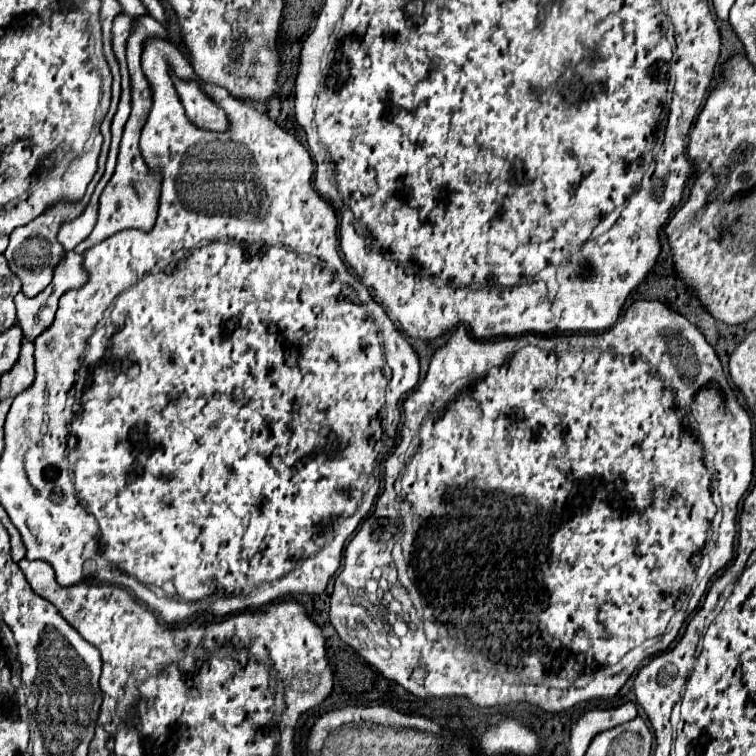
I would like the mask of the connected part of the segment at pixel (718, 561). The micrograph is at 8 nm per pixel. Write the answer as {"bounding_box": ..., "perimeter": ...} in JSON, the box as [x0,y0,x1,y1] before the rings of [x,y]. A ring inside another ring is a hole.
{"bounding_box":[330,301,754,713],"perimeter":[[[634,301],[626,309],[622,319],[616,323],[616,327],[608,329],[608,335],[604,335],[604,333],[600,333],[600,335],[576,333],[574,335],[572,333],[572,335],[562,335],[556,341],[548,339],[548,337],[524,335],[524,337],[514,337],[514,339],[502,339],[500,343],[502,343],[504,353],[510,347],[508,355],[504,355],[506,359],[500,365],[476,367],[476,363],[480,359],[482,359],[482,363],[488,363],[488,355],[484,355],[484,341],[474,339],[468,333],[468,329],[464,325],[460,325],[452,333],[450,341],[444,347],[440,347],[432,357],[430,369],[428,369],[424,381],[404,401],[402,441],[396,447],[394,457],[386,459],[384,489],[378,495],[372,513],[362,521],[360,529],[356,531],[356,535],[352,537],[352,541],[348,543],[348,547],[344,551],[344,565],[342,565],[340,575],[334,581],[334,591],[330,595],[330,621],[346,645],[350,645],[360,657],[364,657],[384,677],[400,683],[406,691],[414,693],[416,697],[464,695],[474,705],[480,705],[480,707],[506,705],[510,701],[528,701],[528,703],[538,705],[544,711],[552,711],[552,713],[558,711],[560,713],[560,711],[570,709],[576,703],[588,701],[588,699],[614,697],[622,689],[622,685],[628,681],[632,671],[640,665],[642,659],[651,658],[656,653],[664,651],[676,639],[676,635],[682,627],[682,621],[688,617],[688,613],[692,613],[690,609],[694,609],[698,605],[700,597],[693,596],[704,595],[712,573],[723,570],[731,562],[732,555],[734,555],[734,537],[736,537],[736,521],[734,519],[736,519],[738,501],[746,493],[746,489],[752,481],[752,467],[754,467],[752,421],[750,421],[748,411],[742,407],[742,403],[738,399],[738,391],[730,385],[730,381],[728,381],[728,377],[720,365],[720,359],[714,353],[714,347],[710,343],[706,343],[704,335],[700,333],[700,329],[696,325],[692,325],[686,317],[682,317],[678,311],[670,309],[668,305],[664,305],[660,301]],[[666,363],[668,363],[666,371],[670,371],[668,373],[670,383],[664,381],[666,379],[666,375],[664,375]],[[702,385],[718,387],[726,395],[724,425],[700,425],[692,417],[690,403],[692,403],[696,391],[702,389]],[[534,411],[536,413],[542,411],[542,417],[552,415],[552,413],[562,415],[562,439],[560,439],[558,427],[550,427],[550,429],[546,429],[550,433],[542,433],[542,419],[522,419],[522,417],[528,417],[524,413],[530,413],[530,417],[532,417]],[[414,435],[418,435],[416,439],[420,439],[420,445],[412,447],[414,457],[408,451],[408,463],[404,463],[402,451],[406,451],[410,447],[410,441],[414,439]],[[396,475],[400,475],[400,483],[402,483],[402,491],[400,491],[402,499],[400,499],[400,511],[398,513],[402,519],[404,557],[408,561],[404,562],[403,566],[397,566],[395,563],[398,562],[390,559],[392,557],[392,537],[398,535],[398,531],[400,531],[400,525],[396,523],[396,491],[392,491],[392,483],[396,481]],[[606,521],[610,521],[608,547],[606,547]],[[399,604],[403,604],[402,610],[405,611],[405,614],[399,614]]]}

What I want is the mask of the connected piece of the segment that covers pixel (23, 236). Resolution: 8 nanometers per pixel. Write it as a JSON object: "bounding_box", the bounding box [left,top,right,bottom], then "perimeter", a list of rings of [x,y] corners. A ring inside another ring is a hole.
{"bounding_box":[4,177,100,297],"perimeter":[[[96,177],[90,181],[90,185],[88,185],[88,189],[86,189],[86,193],[84,193],[84,197],[80,201],[76,201],[76,203],[54,203],[52,207],[48,207],[48,211],[44,211],[44,215],[38,215],[32,223],[12,231],[10,245],[8,245],[4,255],[8,259],[10,269],[20,277],[24,295],[34,297],[34,295],[38,295],[50,283],[52,271],[58,265],[60,257],[64,255],[64,247],[56,241],[56,231],[58,231],[62,221],[74,219],[74,217],[78,217],[84,211],[84,207],[86,207],[86,203],[88,203],[88,199],[90,199],[90,195],[92,195],[92,191],[94,191],[98,181],[100,179],[96,179]]]}

